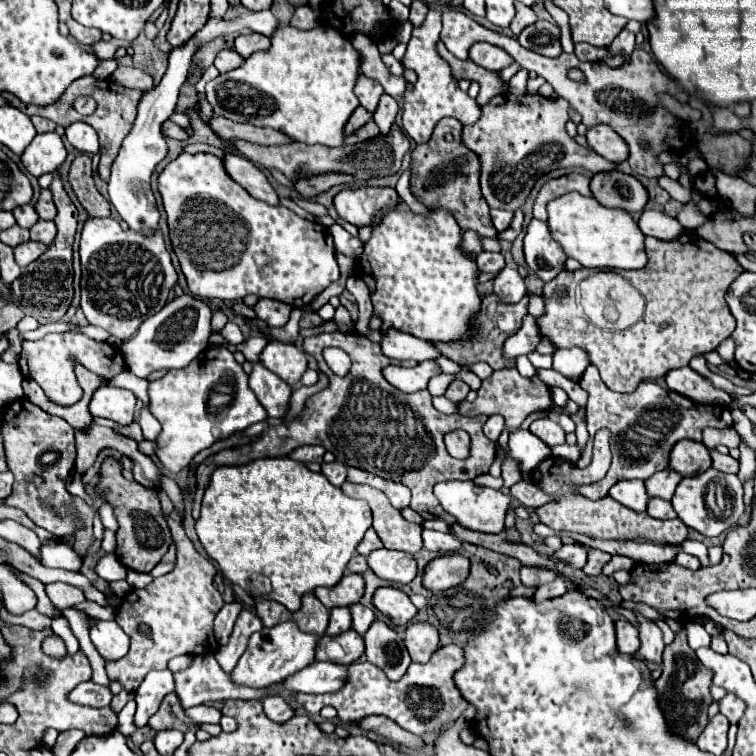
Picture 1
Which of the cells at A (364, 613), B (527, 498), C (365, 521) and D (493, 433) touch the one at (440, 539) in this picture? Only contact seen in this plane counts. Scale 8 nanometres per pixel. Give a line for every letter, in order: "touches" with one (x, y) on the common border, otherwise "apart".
A: apart
B: apart
C: apart
D: apart

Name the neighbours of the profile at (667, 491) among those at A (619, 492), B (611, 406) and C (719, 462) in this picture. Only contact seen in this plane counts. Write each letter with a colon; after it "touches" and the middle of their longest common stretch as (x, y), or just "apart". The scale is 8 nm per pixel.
A: touches (646, 490)
B: touches (655, 472)
C: apart

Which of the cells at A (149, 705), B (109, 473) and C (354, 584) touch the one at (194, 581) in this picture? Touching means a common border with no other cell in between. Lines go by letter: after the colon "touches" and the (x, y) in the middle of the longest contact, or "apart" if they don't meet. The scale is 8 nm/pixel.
A: touches (147, 674)
B: touches (169, 529)
C: apart

